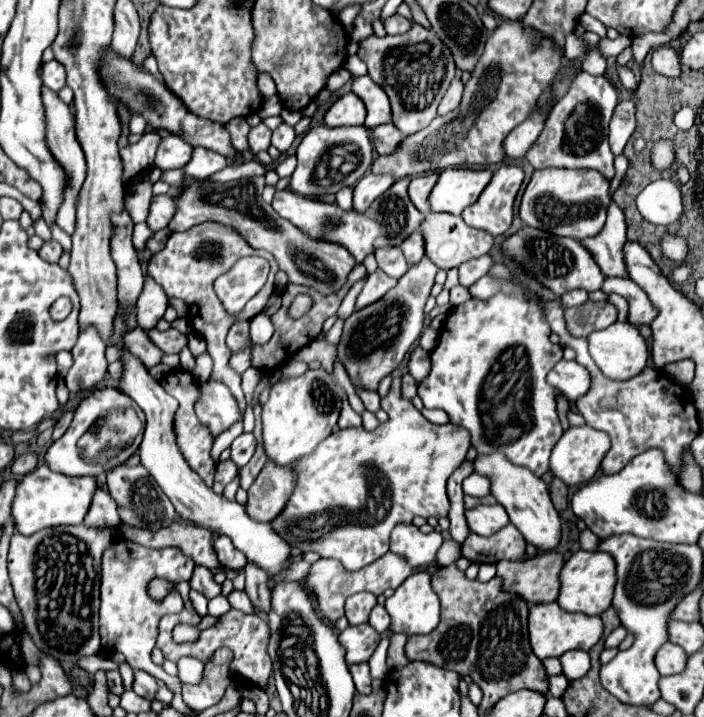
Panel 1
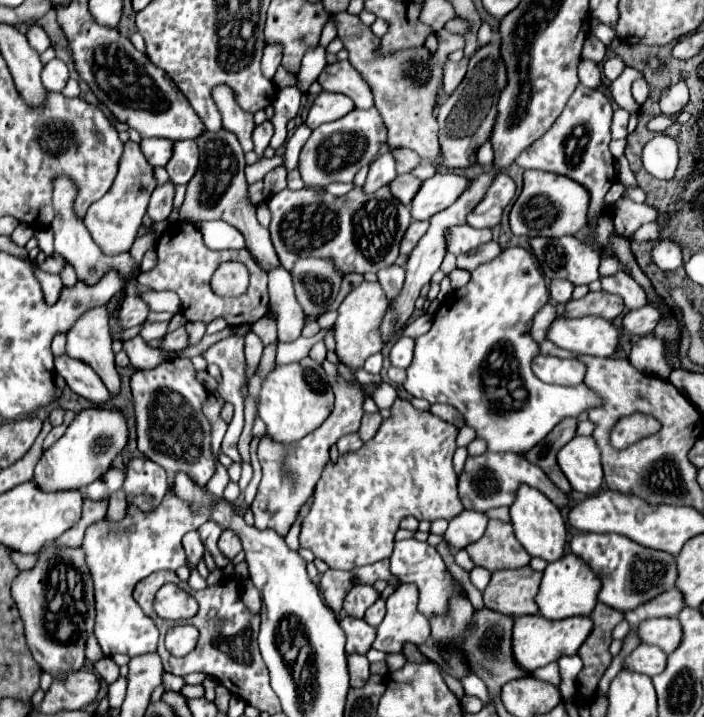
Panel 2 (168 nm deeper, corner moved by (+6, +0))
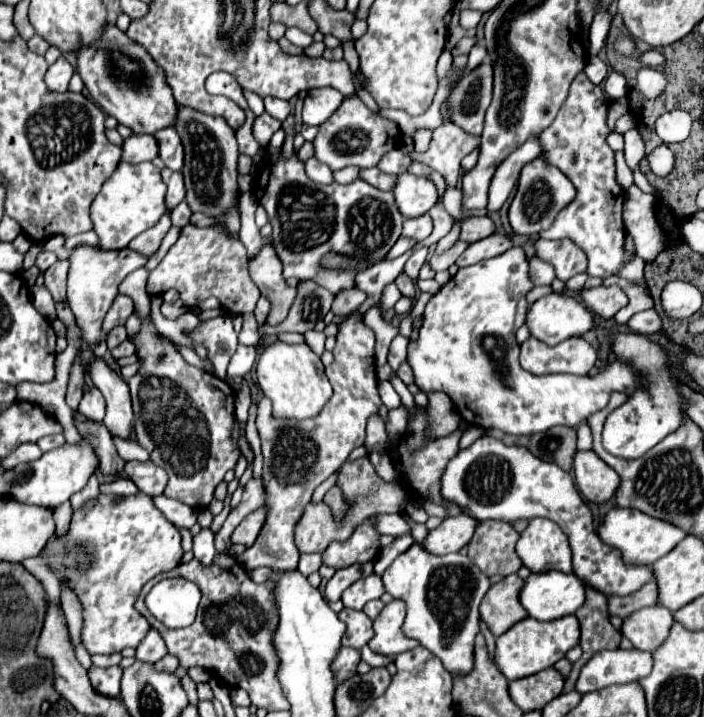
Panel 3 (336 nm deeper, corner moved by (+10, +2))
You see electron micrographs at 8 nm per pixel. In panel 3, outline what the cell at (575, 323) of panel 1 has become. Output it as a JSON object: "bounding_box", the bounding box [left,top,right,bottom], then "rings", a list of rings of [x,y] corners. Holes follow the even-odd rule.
{"bounding_box":[582,286,628,318],"rings":[[[598,286],[582,290],[582,300],[588,310],[602,318],[612,318],[620,308],[628,304],[628,296],[618,286]]]}

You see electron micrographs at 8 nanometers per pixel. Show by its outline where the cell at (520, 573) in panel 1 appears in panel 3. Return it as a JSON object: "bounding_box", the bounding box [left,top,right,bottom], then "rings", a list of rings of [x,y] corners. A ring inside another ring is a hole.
{"bounding_box":[480,574,528,636],"rings":[[[516,574],[506,576],[502,582],[492,584],[480,604],[480,616],[494,636],[504,634],[516,622],[528,618],[526,610],[518,602],[522,580]]]}

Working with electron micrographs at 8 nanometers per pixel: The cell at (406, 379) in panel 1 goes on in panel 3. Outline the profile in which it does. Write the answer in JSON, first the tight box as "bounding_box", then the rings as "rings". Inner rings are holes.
{"bounding_box":[398,362,416,392],"rings":[[[404,362],[404,364],[398,368],[398,376],[402,378],[402,382],[404,382],[410,390],[414,390],[414,392],[416,392],[416,386],[414,386],[414,376],[412,376],[412,368],[410,368],[410,364],[408,364],[408,362]]]}

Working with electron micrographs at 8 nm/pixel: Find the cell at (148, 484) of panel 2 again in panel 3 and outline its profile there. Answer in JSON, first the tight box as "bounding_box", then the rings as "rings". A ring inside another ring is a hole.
{"bounding_box":[126,462,168,496],"rings":[[[126,462],[126,474],[138,486],[140,492],[148,496],[158,496],[168,484],[166,470],[154,466],[152,462]]]}

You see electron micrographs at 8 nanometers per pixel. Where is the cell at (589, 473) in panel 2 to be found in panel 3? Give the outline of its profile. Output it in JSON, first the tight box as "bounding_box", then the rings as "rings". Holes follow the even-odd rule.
{"bounding_box":[574,452,620,504],"rings":[[[576,452],[574,482],[580,494],[594,504],[608,502],[620,488],[620,476],[594,452]]]}

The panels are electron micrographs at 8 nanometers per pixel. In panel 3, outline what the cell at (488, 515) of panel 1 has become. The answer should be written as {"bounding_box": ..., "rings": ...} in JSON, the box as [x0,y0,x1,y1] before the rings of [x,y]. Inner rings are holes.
{"bounding_box":[422,514,476,556],"rings":[[[458,514],[452,518],[448,516],[438,528],[428,532],[428,536],[422,542],[422,548],[436,556],[458,552],[470,542],[474,530],[476,530],[474,518],[466,514]]]}

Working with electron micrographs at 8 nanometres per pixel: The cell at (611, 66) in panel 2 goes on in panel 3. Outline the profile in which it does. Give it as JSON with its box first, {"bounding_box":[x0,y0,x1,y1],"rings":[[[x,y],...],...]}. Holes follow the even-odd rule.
{"bounding_box":[604,72,628,100],"rings":[[[610,72],[608,78],[604,80],[604,92],[610,96],[610,100],[618,100],[618,98],[624,98],[628,94],[628,88],[626,88],[626,80],[620,72]]]}

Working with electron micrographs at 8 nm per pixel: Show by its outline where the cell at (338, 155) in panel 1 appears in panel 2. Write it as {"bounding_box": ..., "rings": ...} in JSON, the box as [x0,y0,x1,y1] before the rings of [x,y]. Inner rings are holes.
{"bounding_box":[300,108,386,188],"rings":[[[376,108],[352,110],[344,118],[312,130],[300,152],[300,176],[308,188],[324,188],[332,182],[352,182],[356,172],[376,158],[382,144],[386,144],[386,126]]]}

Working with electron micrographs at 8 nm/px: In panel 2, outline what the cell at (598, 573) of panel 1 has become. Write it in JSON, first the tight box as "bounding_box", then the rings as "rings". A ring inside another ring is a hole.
{"bounding_box":[536,554,602,618],"rings":[[[564,554],[560,560],[550,562],[544,570],[542,576],[542,584],[540,584],[540,592],[536,596],[536,604],[540,608],[540,614],[544,618],[570,618],[570,616],[590,616],[590,612],[594,610],[596,602],[598,602],[598,592],[600,592],[602,584],[600,578],[596,576],[596,572],[586,566],[584,560],[578,560],[576,554]]]}

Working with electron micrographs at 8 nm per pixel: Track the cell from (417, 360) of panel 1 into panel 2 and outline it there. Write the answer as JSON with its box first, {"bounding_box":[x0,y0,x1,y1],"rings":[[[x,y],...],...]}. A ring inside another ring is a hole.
{"bounding_box":[390,336,414,370],"rings":[[[400,336],[390,350],[392,366],[406,370],[412,362],[412,356],[414,356],[414,340],[408,338],[408,336]]]}

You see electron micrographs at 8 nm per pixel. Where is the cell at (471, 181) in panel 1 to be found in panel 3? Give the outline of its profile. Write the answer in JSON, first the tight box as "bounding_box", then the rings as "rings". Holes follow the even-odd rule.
{"bounding_box":[392,172,438,218],"rings":[[[408,172],[398,176],[392,194],[404,218],[422,216],[438,202],[438,192],[434,190],[434,184],[426,178],[420,178]]]}

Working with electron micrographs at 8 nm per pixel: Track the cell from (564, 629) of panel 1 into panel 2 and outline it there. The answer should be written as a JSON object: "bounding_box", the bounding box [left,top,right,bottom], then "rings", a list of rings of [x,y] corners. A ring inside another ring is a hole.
{"bounding_box":[512,614,592,674],"rings":[[[542,614],[518,616],[514,620],[514,634],[512,634],[514,658],[528,674],[532,674],[532,670],[556,662],[560,656],[576,654],[582,642],[590,636],[590,632],[592,632],[592,620],[588,616],[572,616],[562,620],[548,620]]]}

